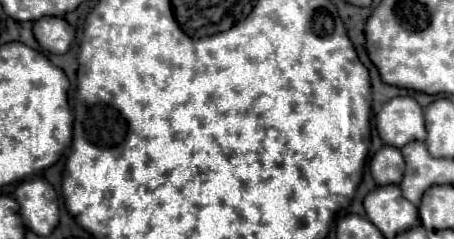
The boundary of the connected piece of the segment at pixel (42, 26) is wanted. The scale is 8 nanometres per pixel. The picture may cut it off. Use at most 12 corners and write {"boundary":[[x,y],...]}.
{"boundary":[[62,17],[34,23],[38,45],[64,55],[74,41],[74,27]]}

